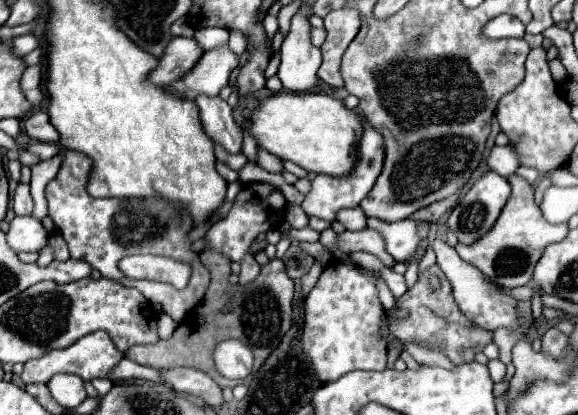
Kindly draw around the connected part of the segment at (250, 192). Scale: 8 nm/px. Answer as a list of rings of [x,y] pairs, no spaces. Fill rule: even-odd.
[[[252,182],[252,184],[246,184],[240,190],[240,194],[236,196],[236,202],[230,208],[228,216],[219,219],[218,222],[214,222],[210,226],[210,230],[206,232],[208,248],[228,256],[234,262],[240,262],[242,270],[240,270],[238,286],[240,284],[242,286],[250,284],[260,274],[260,264],[254,262],[254,258],[250,254],[250,246],[262,232],[268,232],[270,228],[276,228],[278,224],[282,224],[284,212],[286,212],[286,198],[284,198],[284,194],[280,198],[278,190],[272,184],[268,184],[268,182]]]

